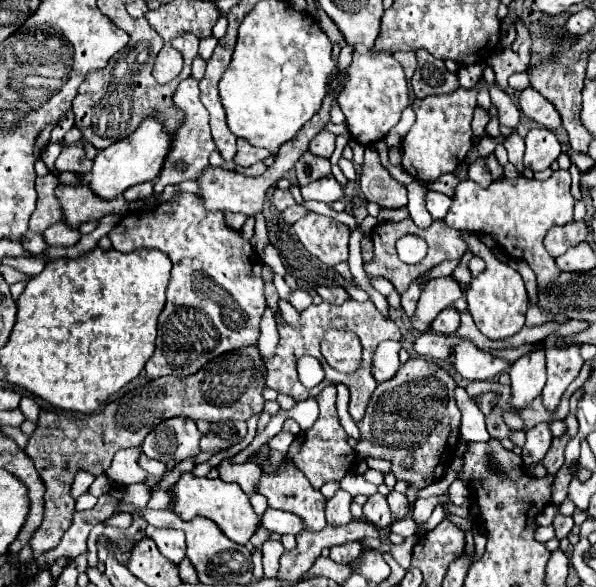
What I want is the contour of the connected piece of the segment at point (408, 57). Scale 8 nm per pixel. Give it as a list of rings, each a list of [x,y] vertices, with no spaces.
[[[408,51],[408,53],[396,53],[396,59],[402,63],[404,73],[406,73],[406,77],[410,79],[410,77],[414,75],[414,69],[416,69],[416,53],[414,53],[414,51]]]

